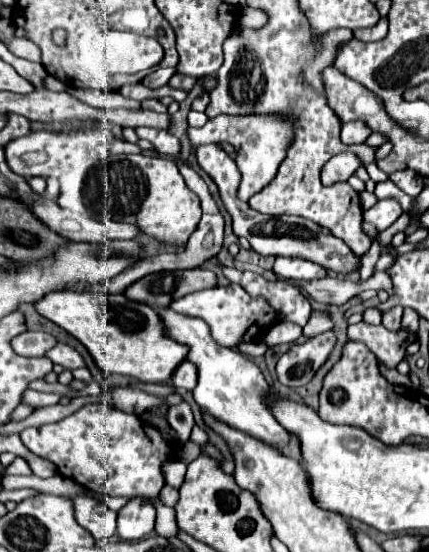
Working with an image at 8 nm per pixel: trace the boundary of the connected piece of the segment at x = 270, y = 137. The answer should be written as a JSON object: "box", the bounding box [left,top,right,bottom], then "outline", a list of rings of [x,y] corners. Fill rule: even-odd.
{"box":[188,114,294,202],"outline":[[[220,114],[204,128],[188,128],[190,140],[194,146],[206,144],[206,142],[230,142],[236,146],[238,158],[236,164],[242,172],[242,182],[238,196],[246,202],[256,190],[262,190],[278,172],[280,162],[286,158],[286,152],[290,144],[294,142],[294,120],[284,114],[250,114],[250,116],[230,116]]]}

